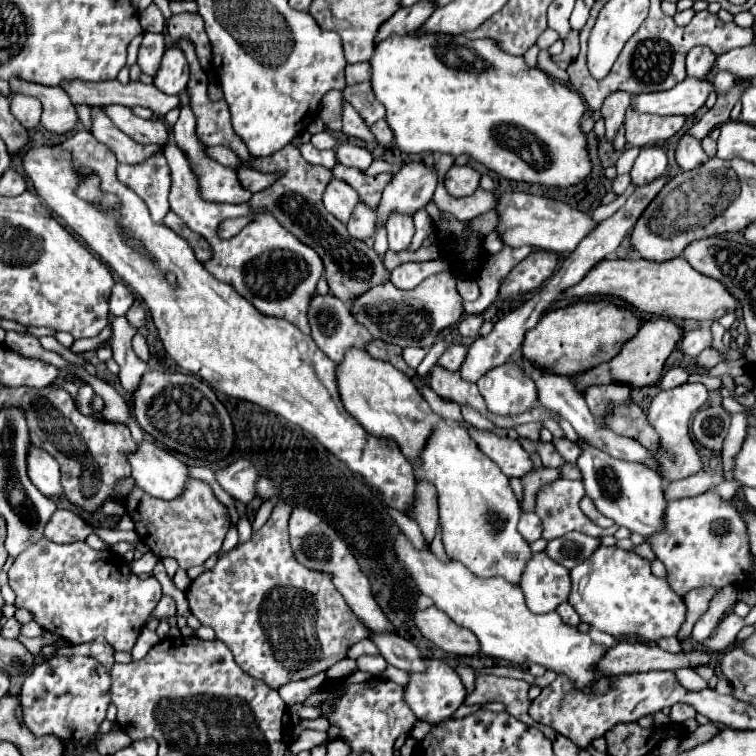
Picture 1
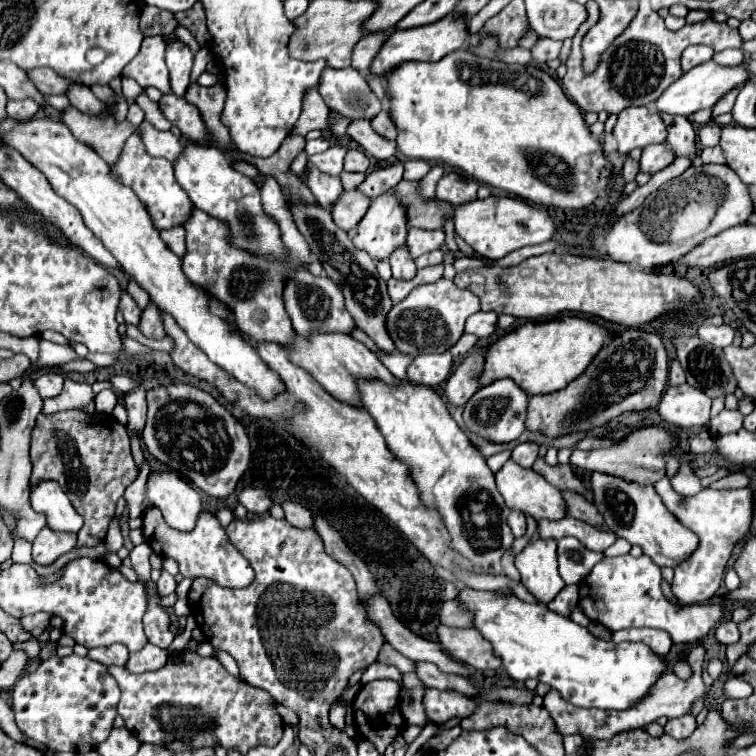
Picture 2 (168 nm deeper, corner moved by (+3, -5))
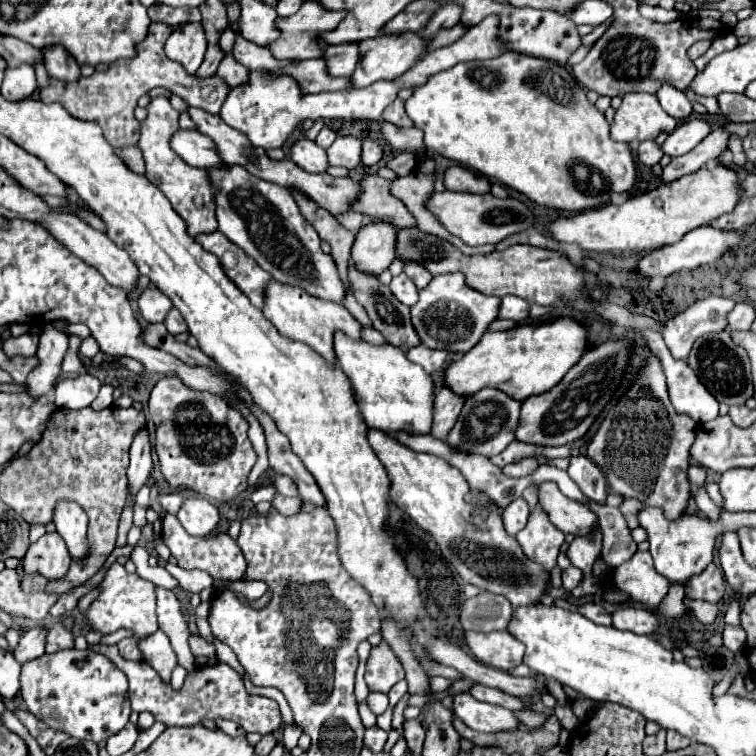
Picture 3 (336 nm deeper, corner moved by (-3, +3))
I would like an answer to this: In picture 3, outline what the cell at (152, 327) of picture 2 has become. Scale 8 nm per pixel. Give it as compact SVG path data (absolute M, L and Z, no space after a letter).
M176 309L168 311L168 315L166 315L166 319L164 319L164 327L166 327L172 335L178 335L178 333L184 333L184 331L186 331L186 329L184 329L184 317L182 317Z

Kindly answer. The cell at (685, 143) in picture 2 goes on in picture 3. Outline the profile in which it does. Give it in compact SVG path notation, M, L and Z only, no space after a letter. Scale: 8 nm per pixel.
M662 87L662 91L658 91L656 97L670 117L688 119L692 115L692 101L686 97L684 91L678 91L674 87Z

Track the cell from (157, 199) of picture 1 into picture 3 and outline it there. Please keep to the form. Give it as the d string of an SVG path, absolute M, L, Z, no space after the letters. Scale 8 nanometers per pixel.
M160 95L154 97L148 107L146 107L148 115L146 119L140 123L140 141L138 147L144 155L144 163L146 163L146 179L154 185L160 187L160 191L168 197L168 201L172 203L172 209L184 219L188 235L198 235L198 233L210 233L216 231L216 217L214 217L214 189L208 183L208 175L204 169L196 169L190 167L188 163L184 163L178 155L174 155L174 151L170 151L170 135L178 129L178 111L170 105L168 97Z

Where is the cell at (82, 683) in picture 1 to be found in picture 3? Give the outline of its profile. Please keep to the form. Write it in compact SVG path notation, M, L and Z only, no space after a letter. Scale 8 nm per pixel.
M62 649L24 663L20 695L28 711L50 729L94 743L106 741L110 735L124 729L132 713L126 675L122 675L122 671L106 655L90 649Z

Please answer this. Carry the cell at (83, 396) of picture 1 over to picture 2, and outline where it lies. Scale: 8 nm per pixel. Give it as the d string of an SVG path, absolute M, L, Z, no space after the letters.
M66 379L64 391L58 397L44 399L42 413L50 415L50 413L64 411L64 409L78 409L78 407L90 403L92 399L94 399L94 393L92 393L92 387L88 383L76 383L72 379Z

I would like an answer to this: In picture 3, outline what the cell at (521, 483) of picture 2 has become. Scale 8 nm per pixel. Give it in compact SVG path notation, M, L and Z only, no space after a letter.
M552 481L538 485L538 503L550 521L564 533L584 535L590 533L592 525L596 523L596 515L586 505L562 495L558 485Z

